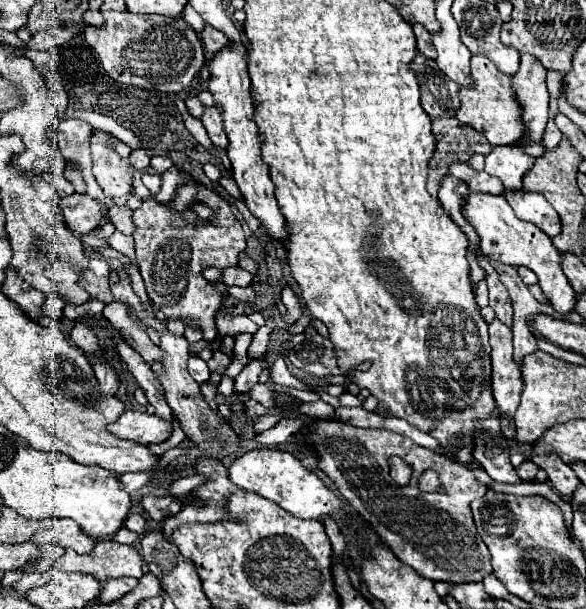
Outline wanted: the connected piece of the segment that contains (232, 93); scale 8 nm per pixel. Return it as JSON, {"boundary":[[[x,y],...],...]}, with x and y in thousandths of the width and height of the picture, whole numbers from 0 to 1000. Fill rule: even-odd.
{"boundary":[[[386,74],[386,80],[375,80],[372,87],[362,87],[358,94],[358,136],[355,136],[355,149],[365,156],[369,176],[379,186],[382,195],[382,218],[389,222],[389,258],[392,258],[392,271],[399,281],[399,297],[410,307],[410,317],[416,320],[416,333],[427,343],[430,353],[437,353],[447,366],[447,373],[454,376],[457,386],[471,389],[471,392],[488,392],[491,389],[491,376],[488,376],[488,363],[485,353],[478,350],[474,337],[471,337],[471,323],[464,317],[464,297],[461,297],[461,284],[454,278],[454,268],[447,264],[447,225],[440,218],[440,205],[433,199],[433,159],[430,159],[430,140],[427,140],[427,126],[423,126],[423,113],[420,113],[420,94],[423,84],[416,74]]]}

